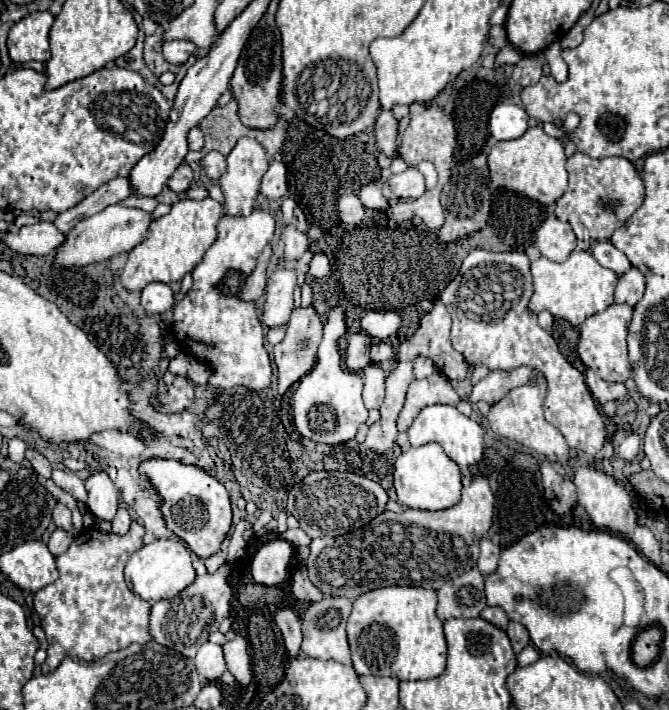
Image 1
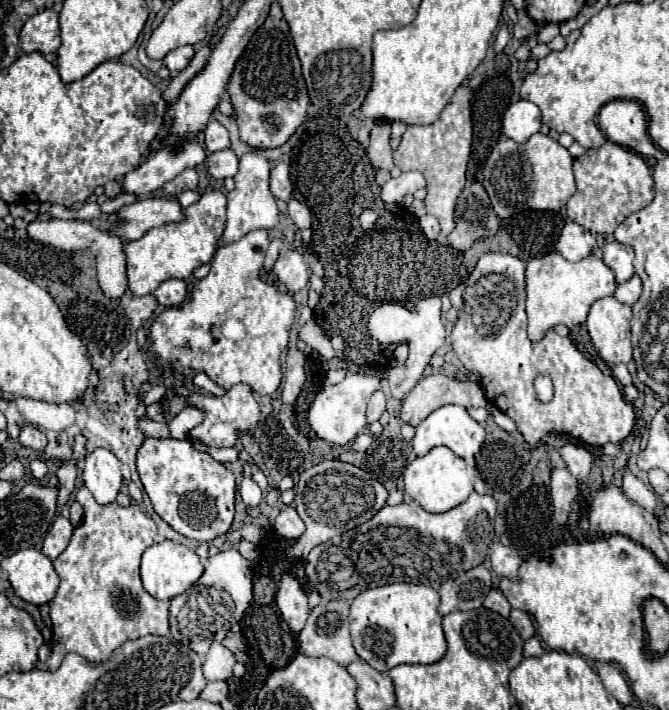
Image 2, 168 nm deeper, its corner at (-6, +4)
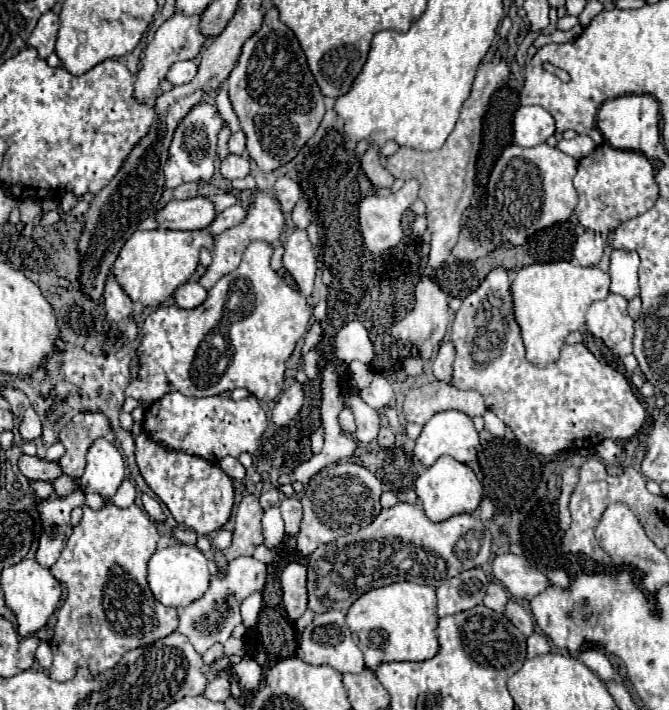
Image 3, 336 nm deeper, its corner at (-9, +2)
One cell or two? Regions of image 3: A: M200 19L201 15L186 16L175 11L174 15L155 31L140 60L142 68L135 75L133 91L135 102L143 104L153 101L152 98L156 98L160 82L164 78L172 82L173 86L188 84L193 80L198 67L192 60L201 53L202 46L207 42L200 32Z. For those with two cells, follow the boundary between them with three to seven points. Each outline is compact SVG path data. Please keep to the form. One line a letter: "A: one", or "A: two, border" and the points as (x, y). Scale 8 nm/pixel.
A: two, border (191, 60), (183, 59), (176, 61), (165, 73), (165, 78)

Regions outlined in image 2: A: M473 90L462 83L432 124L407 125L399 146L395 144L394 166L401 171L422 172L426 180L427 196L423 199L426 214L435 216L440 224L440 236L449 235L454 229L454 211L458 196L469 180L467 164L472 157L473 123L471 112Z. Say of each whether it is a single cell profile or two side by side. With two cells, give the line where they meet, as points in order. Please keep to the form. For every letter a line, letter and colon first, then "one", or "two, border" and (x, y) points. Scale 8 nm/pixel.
A: one

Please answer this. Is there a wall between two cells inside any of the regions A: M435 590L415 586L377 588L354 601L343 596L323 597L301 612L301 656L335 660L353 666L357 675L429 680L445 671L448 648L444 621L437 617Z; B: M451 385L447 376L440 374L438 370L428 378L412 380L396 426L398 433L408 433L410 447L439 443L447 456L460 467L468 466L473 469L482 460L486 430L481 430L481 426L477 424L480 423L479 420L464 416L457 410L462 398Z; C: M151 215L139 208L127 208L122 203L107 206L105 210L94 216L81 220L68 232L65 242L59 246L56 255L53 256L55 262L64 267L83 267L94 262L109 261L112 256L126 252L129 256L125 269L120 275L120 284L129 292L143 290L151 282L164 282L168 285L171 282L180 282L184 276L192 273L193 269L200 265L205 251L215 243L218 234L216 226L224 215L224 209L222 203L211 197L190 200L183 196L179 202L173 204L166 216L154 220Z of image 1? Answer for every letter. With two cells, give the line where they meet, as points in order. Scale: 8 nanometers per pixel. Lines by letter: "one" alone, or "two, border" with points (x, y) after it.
A: two, border (353, 601), (345, 624), (352, 665)
B: two, border (456, 407), (445, 403), (427, 405), (412, 420), (407, 432)
C: two, border (153, 219), (149, 224), (149, 230), (145, 237), (127, 252)

